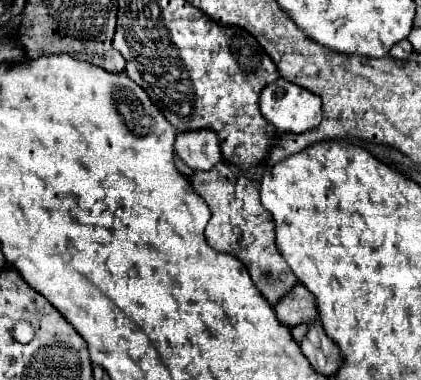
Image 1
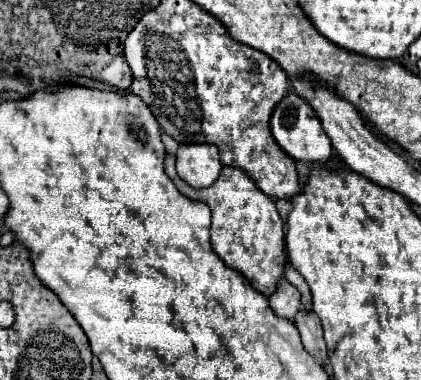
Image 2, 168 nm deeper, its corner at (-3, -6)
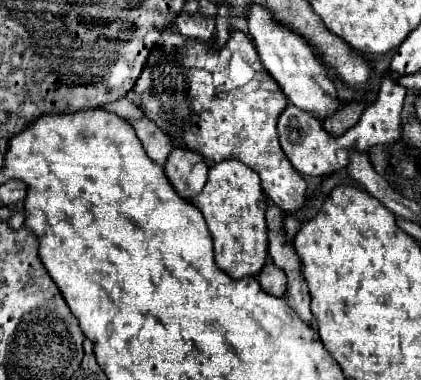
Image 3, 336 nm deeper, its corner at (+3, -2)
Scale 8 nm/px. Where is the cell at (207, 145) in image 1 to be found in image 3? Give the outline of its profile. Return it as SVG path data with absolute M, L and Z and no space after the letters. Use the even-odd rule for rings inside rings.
M174 148L164 164L164 172L176 194L184 200L192 200L206 184L208 166L194 150Z

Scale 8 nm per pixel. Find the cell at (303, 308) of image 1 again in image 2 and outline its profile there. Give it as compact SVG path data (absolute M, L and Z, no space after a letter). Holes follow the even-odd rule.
M280 280L276 292L268 300L270 300L270 306L276 316L282 316L286 320L296 318L298 308L300 308L300 292L288 280Z

